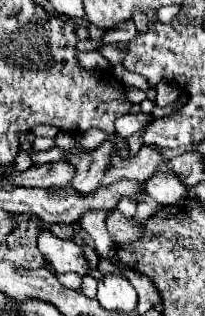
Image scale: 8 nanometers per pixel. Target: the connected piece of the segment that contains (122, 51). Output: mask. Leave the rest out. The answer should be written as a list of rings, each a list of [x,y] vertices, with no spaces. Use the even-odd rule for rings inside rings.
[[[114,43],[114,45],[102,45],[102,47],[98,47],[98,51],[110,61],[110,65],[120,65],[122,63],[122,59],[124,59],[124,55],[126,55],[126,45],[118,45],[118,43]]]

